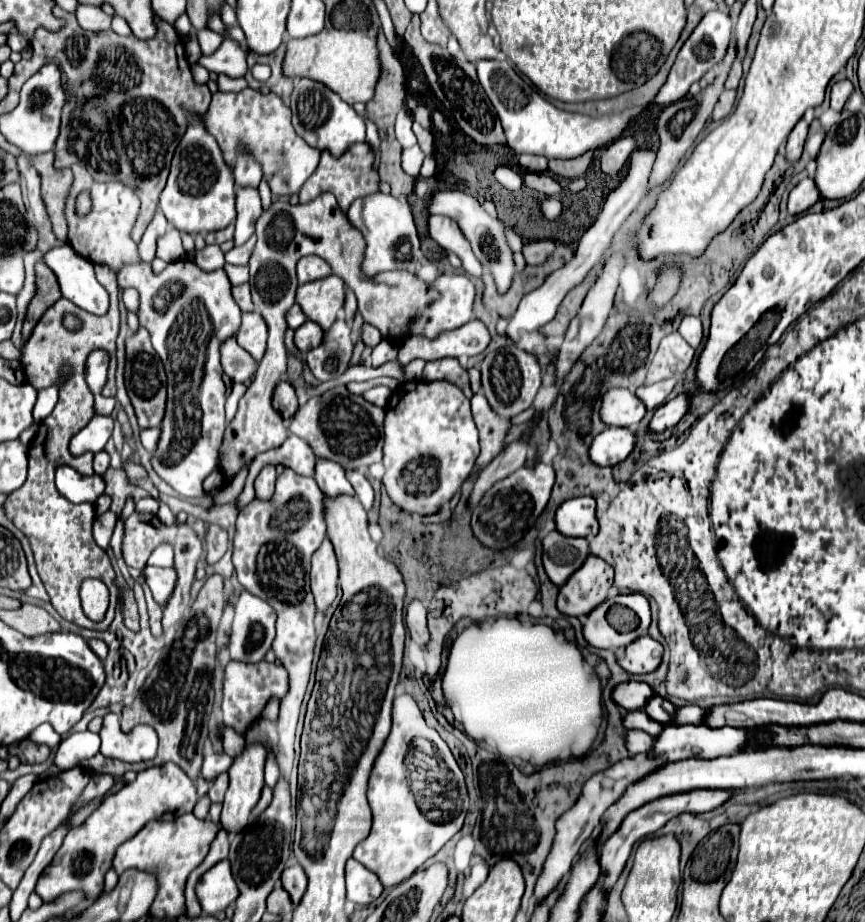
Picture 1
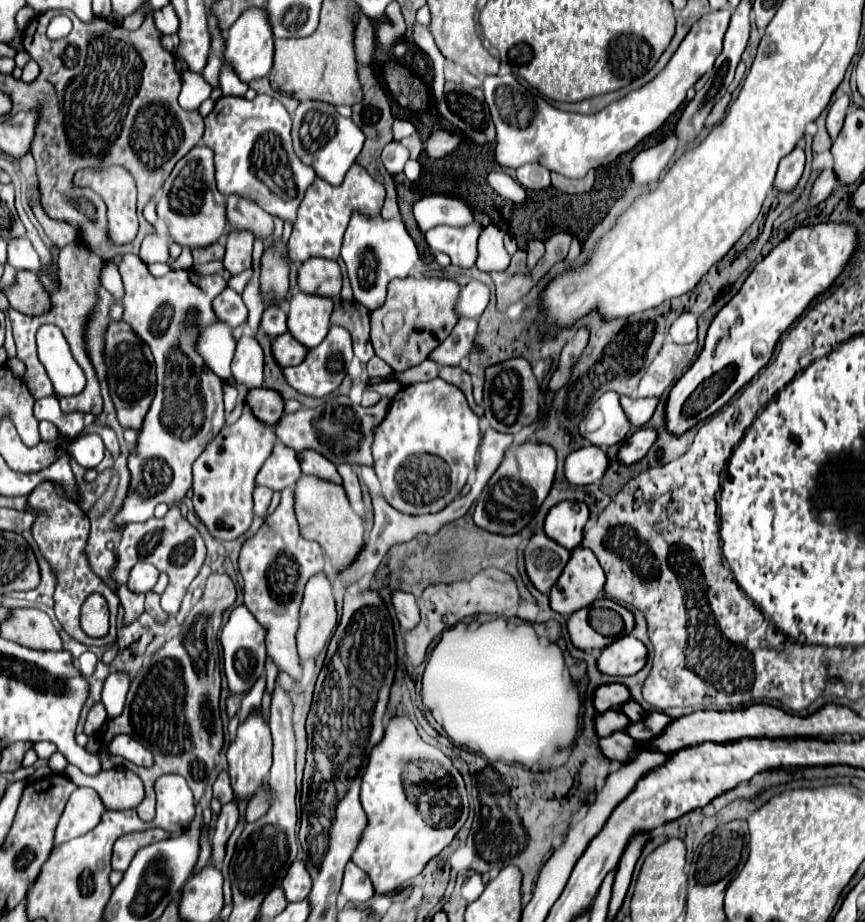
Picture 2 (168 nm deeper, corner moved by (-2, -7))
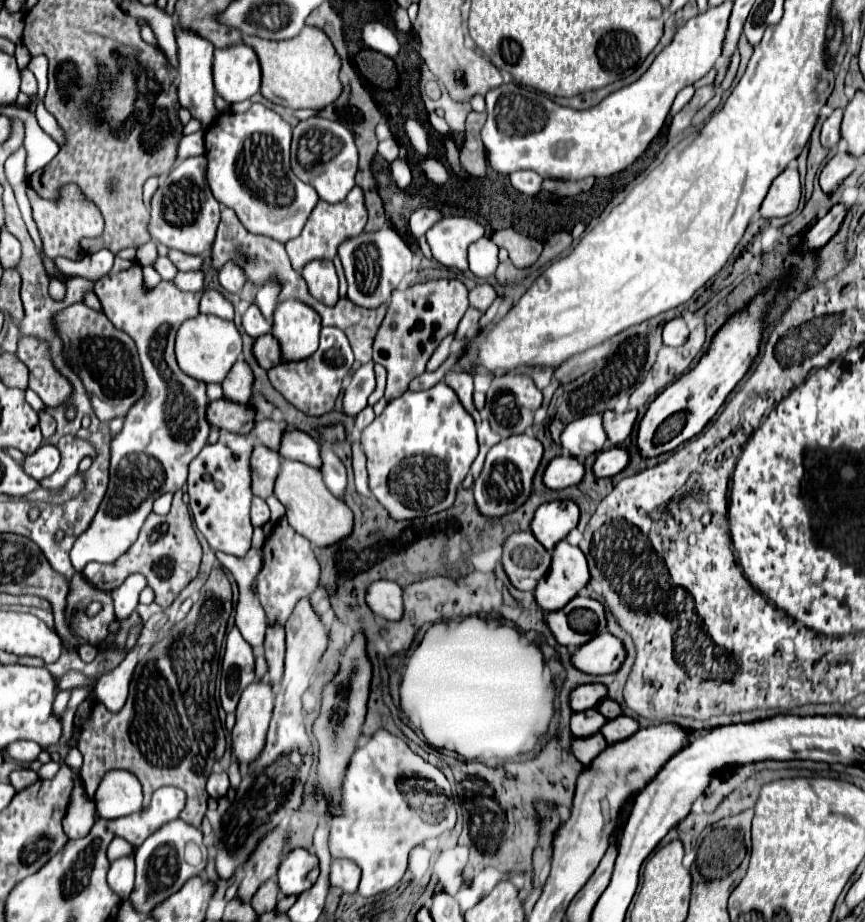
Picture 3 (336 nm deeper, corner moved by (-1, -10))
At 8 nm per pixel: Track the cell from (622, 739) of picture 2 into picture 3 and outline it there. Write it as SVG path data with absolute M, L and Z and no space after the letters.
M594 733L590 737L574 737L572 743L570 743L570 751L572 755L586 767L592 763L592 759L606 749L606 741L600 733Z

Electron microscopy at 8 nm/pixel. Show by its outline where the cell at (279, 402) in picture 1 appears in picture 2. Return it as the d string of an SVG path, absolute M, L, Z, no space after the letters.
M269 388L249 390L247 404L255 412L255 416L259 416L259 420L263 420L269 426L279 424L279 420L283 416L283 408L285 408L281 394L277 390L269 390Z

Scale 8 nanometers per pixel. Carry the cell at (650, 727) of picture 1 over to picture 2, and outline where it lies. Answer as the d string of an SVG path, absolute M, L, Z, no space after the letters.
M611 710L611 712L605 712L605 714L599 714L595 718L595 728L597 728L597 734L599 736L611 736L613 732L623 732L627 730L631 724L631 720L621 712L621 710Z

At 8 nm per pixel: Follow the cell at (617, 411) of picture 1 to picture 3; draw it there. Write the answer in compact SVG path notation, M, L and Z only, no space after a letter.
M594 413L568 423L560 435L560 445L578 461L584 461L596 451L602 451L608 445L606 433L602 431L602 415Z

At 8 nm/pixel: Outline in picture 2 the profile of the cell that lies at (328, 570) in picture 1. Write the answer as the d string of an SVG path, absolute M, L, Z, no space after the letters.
M325 572L315 574L307 582L299 622L297 644L301 660L305 662L309 656L317 656L321 652L337 626L333 586Z

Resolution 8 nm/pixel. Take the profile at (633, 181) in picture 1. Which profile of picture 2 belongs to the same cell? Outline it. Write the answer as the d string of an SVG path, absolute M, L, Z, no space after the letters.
M669 136L661 144L635 154L635 158L631 162L633 186L655 184L659 180L661 170L665 170L667 162L673 158L675 152L677 152L677 140L675 140L675 136Z

